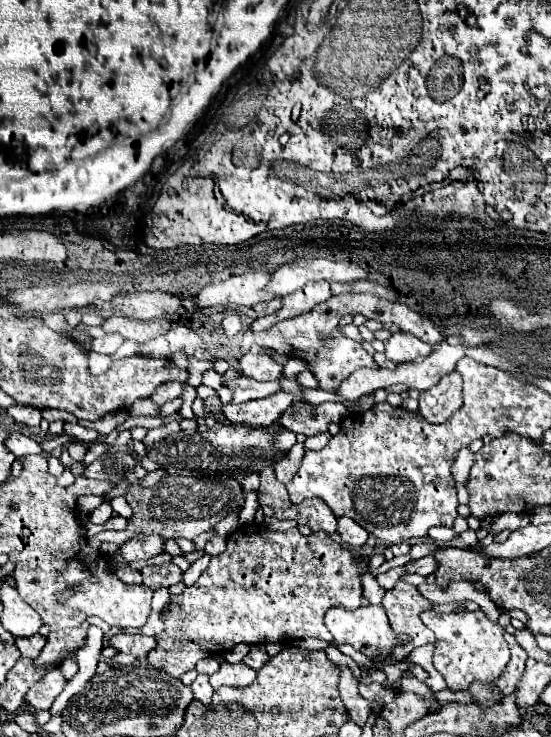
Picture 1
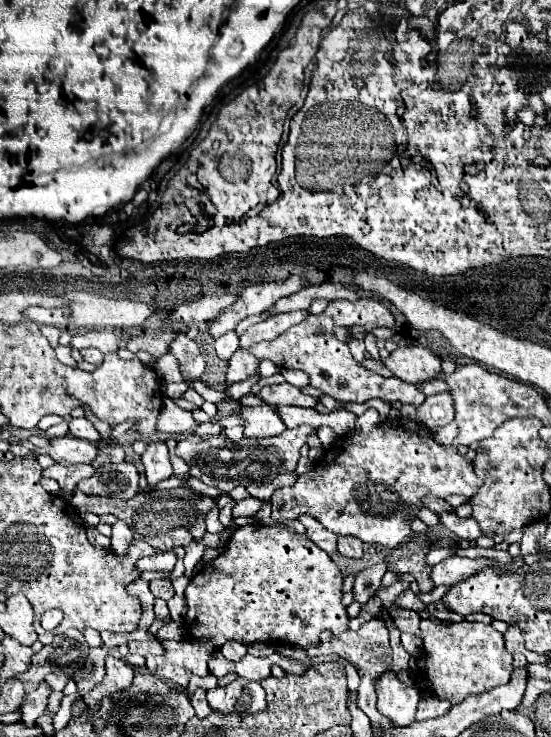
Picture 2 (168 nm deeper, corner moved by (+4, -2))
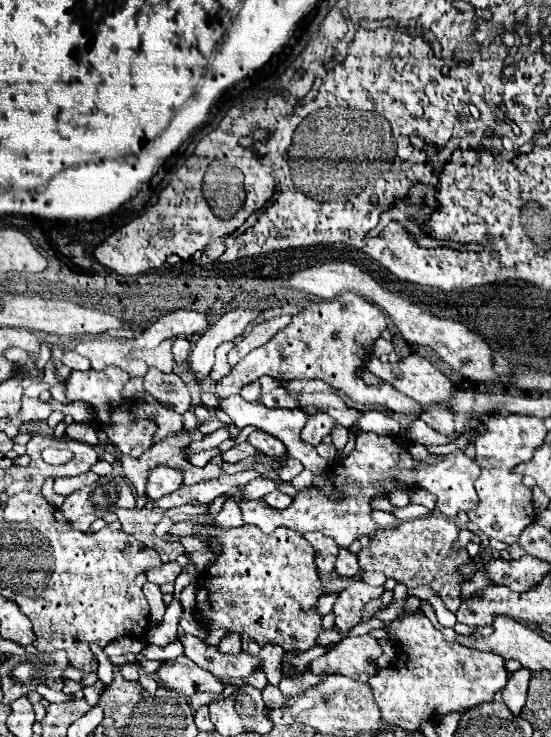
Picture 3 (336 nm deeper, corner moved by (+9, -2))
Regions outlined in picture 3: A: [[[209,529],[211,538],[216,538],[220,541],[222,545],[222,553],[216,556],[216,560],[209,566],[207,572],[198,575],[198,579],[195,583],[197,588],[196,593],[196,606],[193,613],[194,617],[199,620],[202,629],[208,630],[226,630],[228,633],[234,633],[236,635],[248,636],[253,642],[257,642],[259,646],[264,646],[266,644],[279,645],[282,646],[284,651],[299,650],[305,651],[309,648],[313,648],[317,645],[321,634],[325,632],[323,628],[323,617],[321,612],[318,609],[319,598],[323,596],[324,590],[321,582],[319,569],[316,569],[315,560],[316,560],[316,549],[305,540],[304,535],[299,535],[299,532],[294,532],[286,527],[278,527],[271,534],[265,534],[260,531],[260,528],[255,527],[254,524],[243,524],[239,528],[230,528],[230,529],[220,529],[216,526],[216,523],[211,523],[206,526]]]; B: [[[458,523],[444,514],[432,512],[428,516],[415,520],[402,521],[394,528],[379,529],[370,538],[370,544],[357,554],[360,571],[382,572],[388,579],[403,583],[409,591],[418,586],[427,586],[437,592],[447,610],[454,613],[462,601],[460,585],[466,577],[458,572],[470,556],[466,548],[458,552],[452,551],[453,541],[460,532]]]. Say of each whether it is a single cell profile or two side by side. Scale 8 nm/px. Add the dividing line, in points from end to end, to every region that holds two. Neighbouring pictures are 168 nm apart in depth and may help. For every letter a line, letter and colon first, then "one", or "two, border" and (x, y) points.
A: one
B: one

